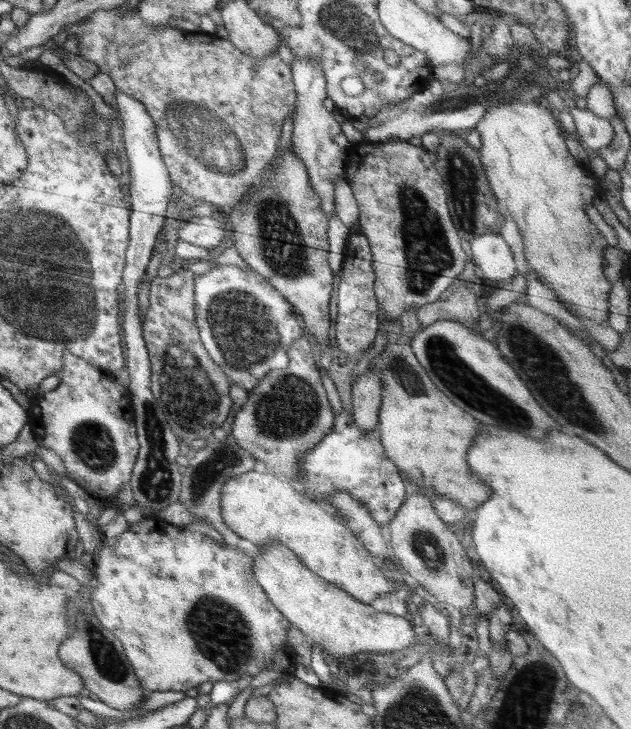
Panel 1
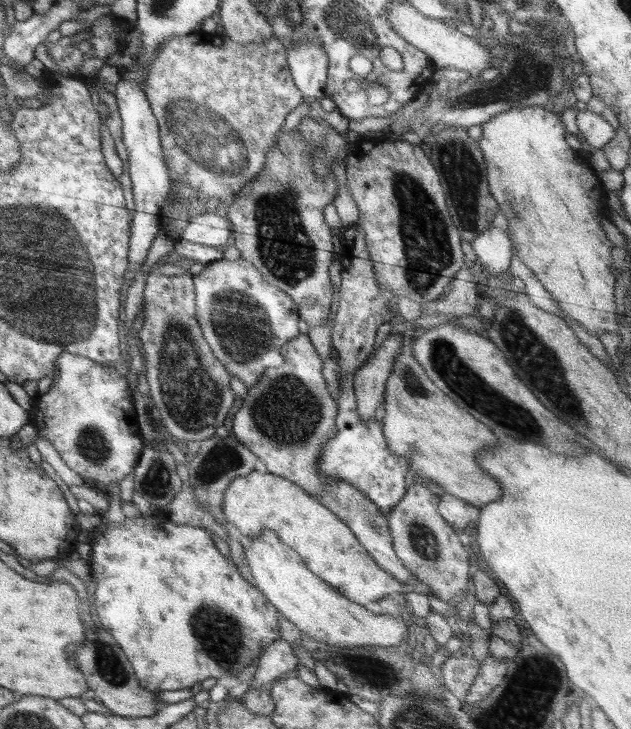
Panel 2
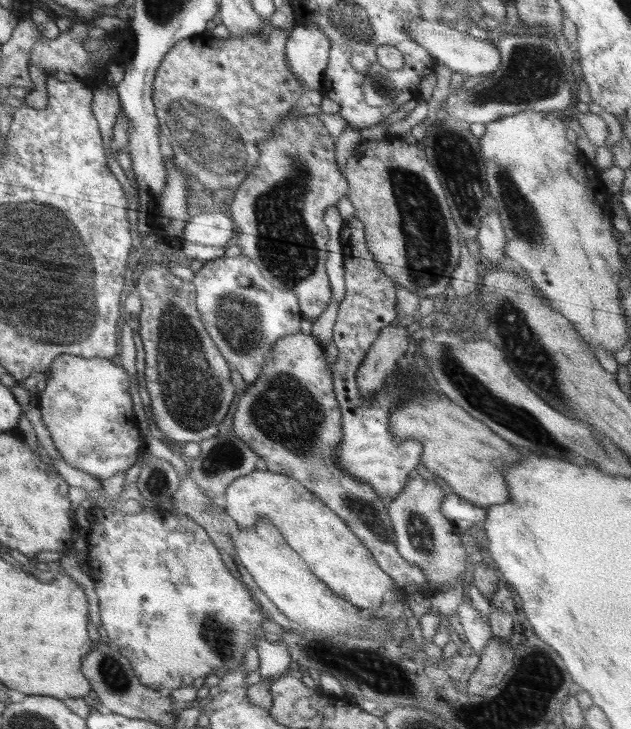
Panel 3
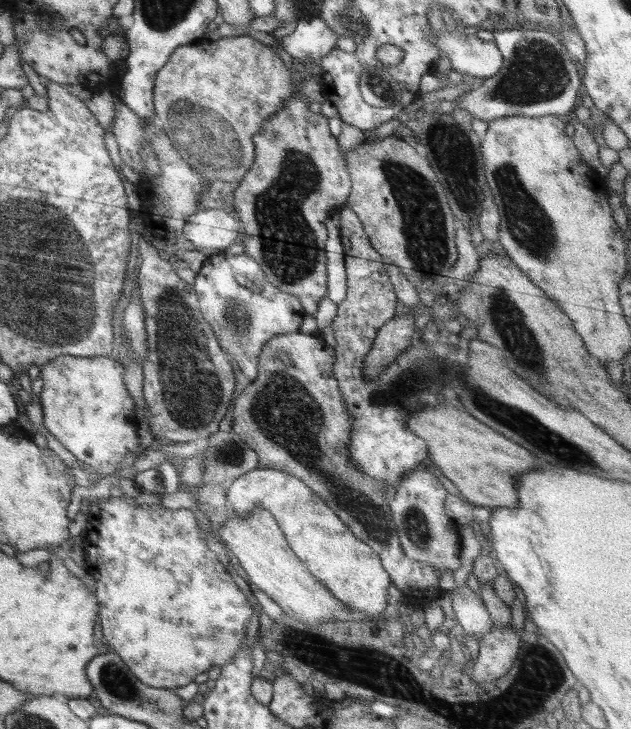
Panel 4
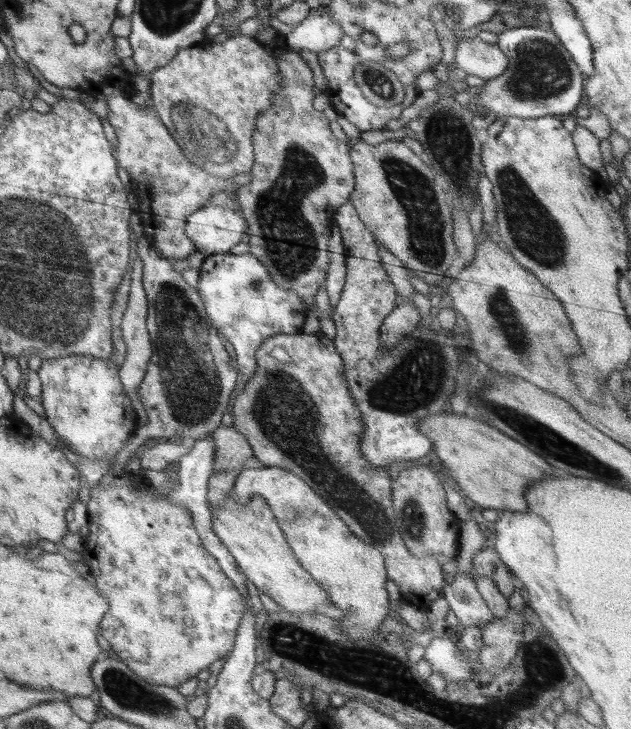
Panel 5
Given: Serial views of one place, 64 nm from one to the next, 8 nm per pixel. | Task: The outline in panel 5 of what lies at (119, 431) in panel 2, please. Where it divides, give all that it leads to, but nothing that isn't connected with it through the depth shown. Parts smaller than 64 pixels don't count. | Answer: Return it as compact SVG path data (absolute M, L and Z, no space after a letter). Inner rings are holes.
M71 355L42 361L37 373L42 382L40 402L55 434L76 454L88 460L105 460L111 466L116 453L138 427L137 414L123 390L114 362L89 355Z

